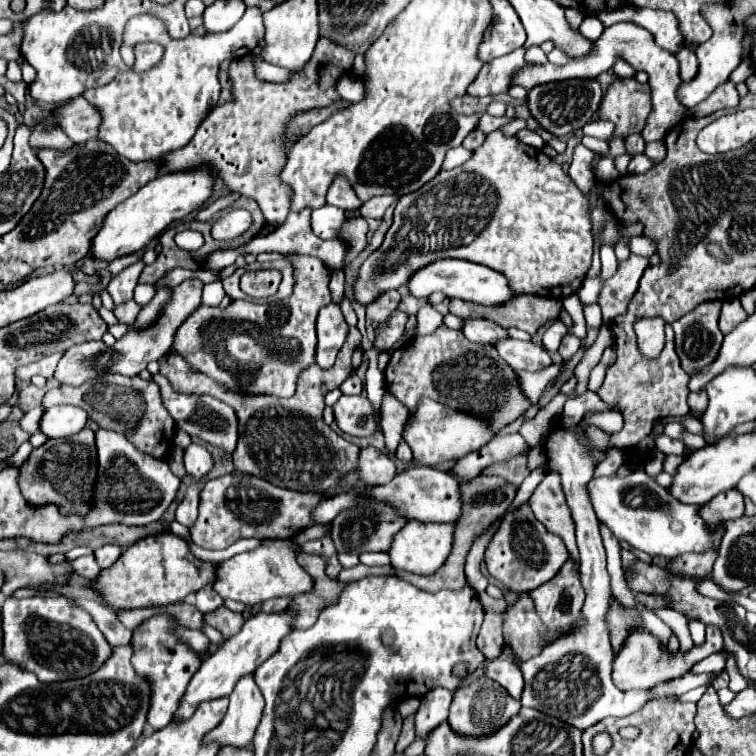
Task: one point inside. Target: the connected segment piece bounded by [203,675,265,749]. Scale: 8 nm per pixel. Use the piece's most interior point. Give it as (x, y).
(237, 729)

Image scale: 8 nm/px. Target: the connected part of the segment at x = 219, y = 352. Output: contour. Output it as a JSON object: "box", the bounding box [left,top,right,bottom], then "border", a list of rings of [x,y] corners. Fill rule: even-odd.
{"box":[173,255,331,397],"border":[[[308,255],[291,257],[295,272],[293,295],[285,301],[279,301],[277,307],[273,303],[259,303],[259,307],[199,307],[195,309],[177,329],[173,347],[201,373],[209,375],[215,381],[225,383],[229,389],[243,393],[265,393],[277,397],[291,397],[295,393],[295,379],[305,365],[315,363],[315,319],[323,305],[331,303],[329,289],[329,271],[317,259]]]}

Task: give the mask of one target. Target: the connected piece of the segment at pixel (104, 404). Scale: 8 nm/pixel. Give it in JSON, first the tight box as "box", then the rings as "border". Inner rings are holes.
{"box":[43,375,175,459],"border":[[[105,375],[97,381],[87,381],[81,387],[51,387],[43,399],[43,409],[49,405],[75,405],[87,411],[89,419],[95,421],[101,429],[111,429],[123,433],[137,449],[157,459],[165,459],[173,447],[175,421],[165,409],[161,401],[161,389],[153,381],[143,381],[139,377],[123,377],[123,375]]]}

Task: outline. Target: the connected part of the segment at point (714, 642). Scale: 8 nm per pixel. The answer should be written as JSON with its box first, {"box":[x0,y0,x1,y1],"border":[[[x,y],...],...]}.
{"box":[613,625,723,691],"border":[[[707,625],[707,637],[705,643],[701,647],[693,647],[689,653],[677,653],[675,657],[669,657],[667,651],[661,653],[661,645],[657,641],[655,635],[651,635],[647,629],[641,633],[633,633],[633,637],[629,637],[629,641],[625,643],[625,649],[621,649],[621,653],[615,657],[613,661],[613,683],[621,689],[621,691],[631,691],[631,689],[649,689],[665,679],[673,679],[683,675],[685,671],[689,671],[697,661],[723,651],[723,635],[721,629],[715,625]]]}

